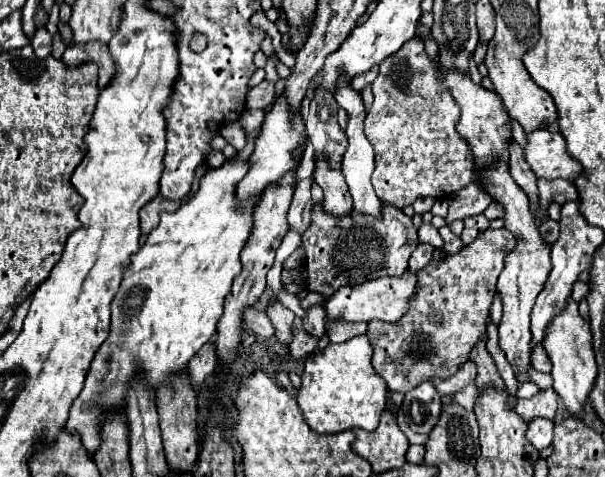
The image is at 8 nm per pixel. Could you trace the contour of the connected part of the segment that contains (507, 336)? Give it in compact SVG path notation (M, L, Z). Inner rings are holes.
M498 163L498 167L490 167L490 171L486 171L486 193L504 205L506 229L514 233L514 237L518 239L518 247L506 257L502 275L498 277L498 285L496 285L504 305L504 315L498 325L498 337L500 337L500 349L506 353L506 359L514 367L518 381L524 381L528 379L526 371L530 367L530 351L532 351L530 349L530 313L534 307L534 299L542 291L548 279L548 273L552 269L550 243L542 239L538 223L528 209L528 197L510 177L506 163Z

